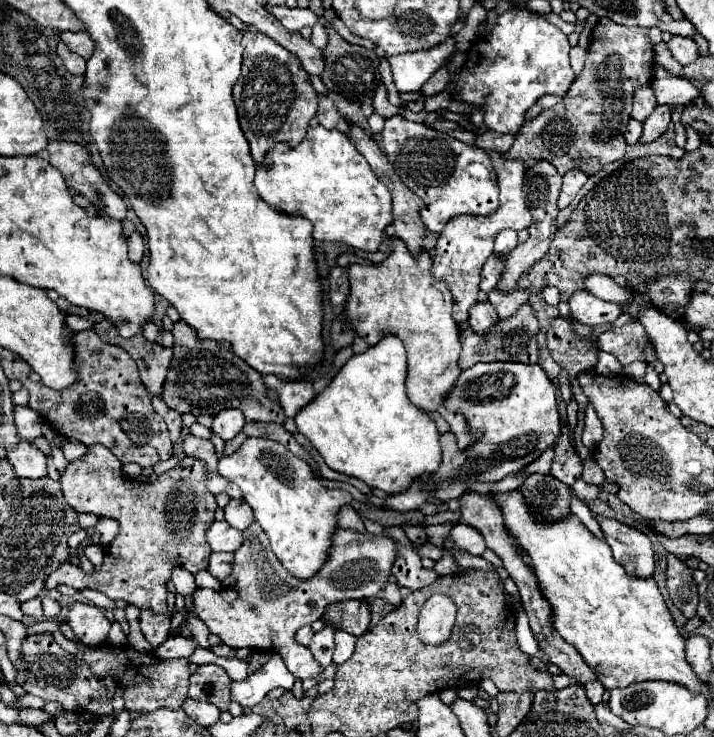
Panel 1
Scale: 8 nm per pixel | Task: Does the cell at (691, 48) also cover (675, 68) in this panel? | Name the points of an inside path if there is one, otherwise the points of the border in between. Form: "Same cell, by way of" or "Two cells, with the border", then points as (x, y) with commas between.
Two cells, with the border (666, 43), (668, 51), (672, 53), (672, 57), (674, 57), (674, 59), (676, 59), (676, 61), (678, 61), (678, 63), (681, 63), (683, 66)

